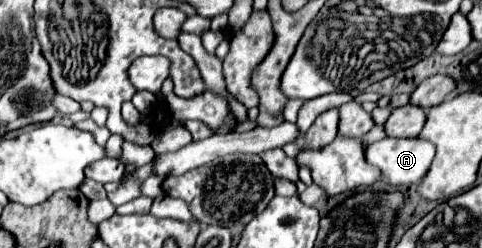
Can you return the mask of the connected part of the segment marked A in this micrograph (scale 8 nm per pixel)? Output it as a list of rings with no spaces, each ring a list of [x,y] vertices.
[[[385,137],[369,145],[365,157],[371,165],[381,169],[391,187],[409,187],[419,183],[429,171],[435,157],[435,145],[421,137]]]

